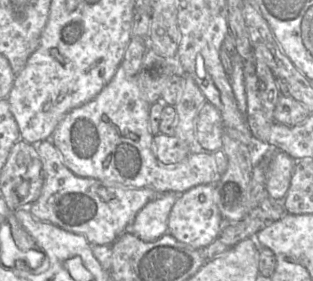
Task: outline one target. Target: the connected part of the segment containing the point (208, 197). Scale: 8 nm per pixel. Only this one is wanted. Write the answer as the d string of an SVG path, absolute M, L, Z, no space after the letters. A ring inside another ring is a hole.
M200 184L179 194L168 217L168 233L194 249L203 249L217 239L224 225L215 202L214 184Z

